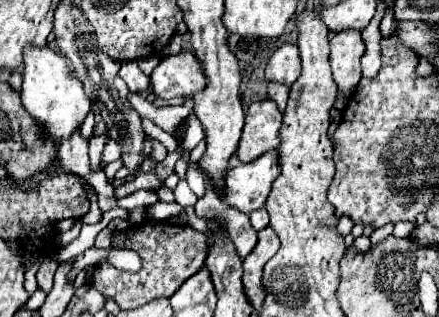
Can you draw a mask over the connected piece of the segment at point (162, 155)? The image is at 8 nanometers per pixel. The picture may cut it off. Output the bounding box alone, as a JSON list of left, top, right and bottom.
[147,136,167,162]

